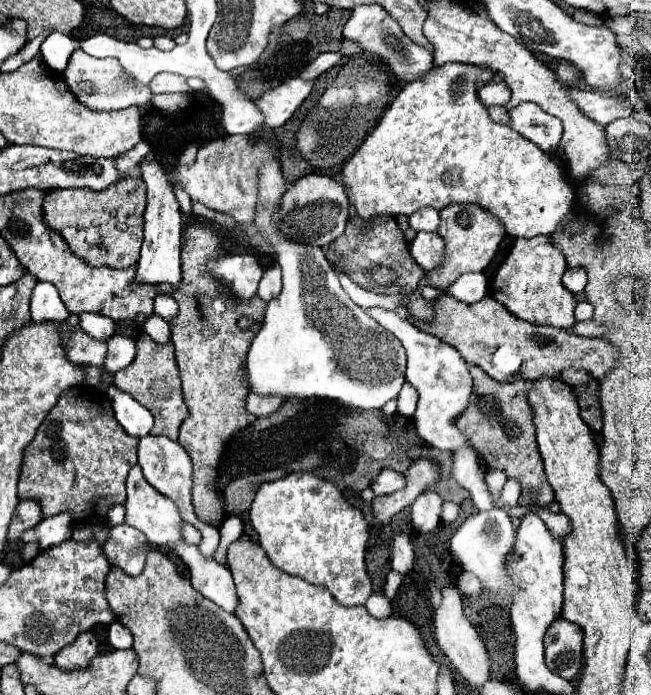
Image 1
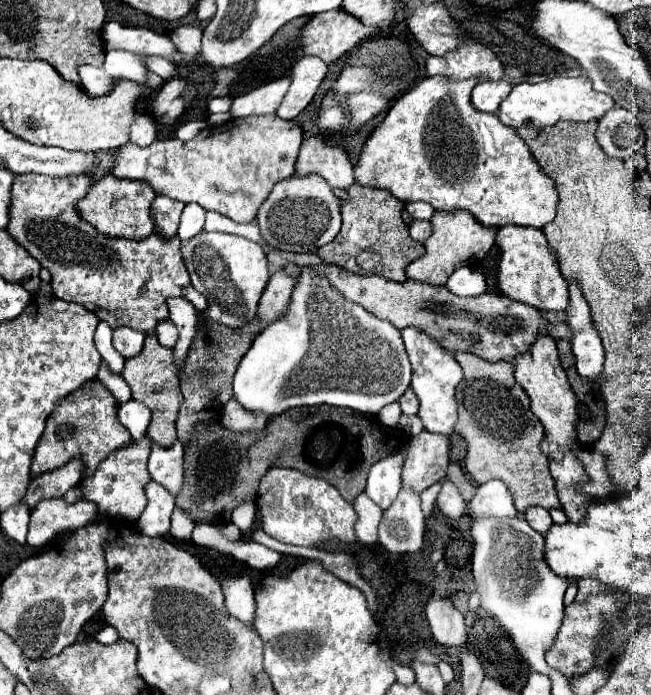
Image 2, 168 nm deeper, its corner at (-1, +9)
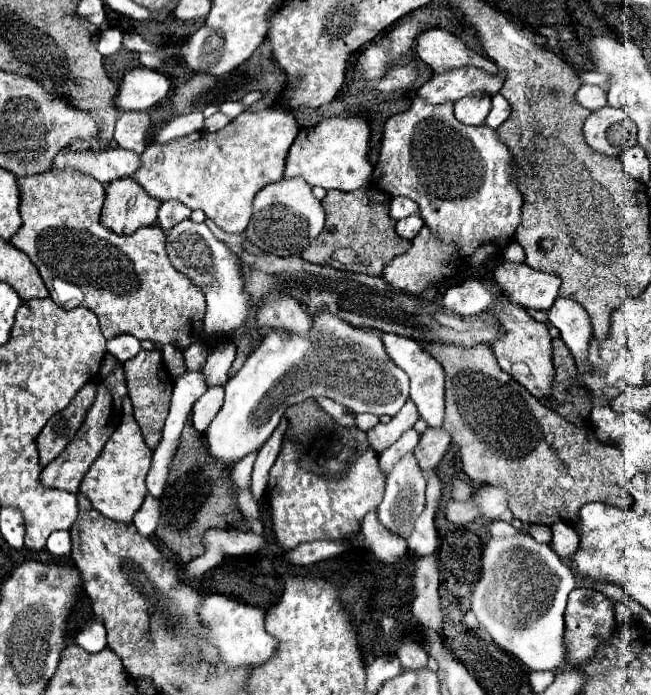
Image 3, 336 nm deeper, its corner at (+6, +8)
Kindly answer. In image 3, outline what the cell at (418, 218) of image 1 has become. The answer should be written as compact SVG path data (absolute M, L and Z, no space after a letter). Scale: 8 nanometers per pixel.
M394 197L390 201L390 215L394 219L404 219L404 217L410 217L416 213L418 213L418 205L416 205L416 201L412 201L408 197Z

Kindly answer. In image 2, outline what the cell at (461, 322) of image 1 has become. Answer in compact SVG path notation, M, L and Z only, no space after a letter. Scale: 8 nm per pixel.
M319 266L317 274L325 276L329 284L339 290L349 302L361 304L367 312L391 322L397 330L403 330L405 326L419 328L435 342L439 342L445 350L471 352L489 362L513 360L519 352L525 352L531 346L531 340L535 340L535 336L547 334L547 320L539 314L539 310L509 300L503 294L461 298L449 292L445 286L419 284L415 280L393 282L375 274L359 276L339 266Z

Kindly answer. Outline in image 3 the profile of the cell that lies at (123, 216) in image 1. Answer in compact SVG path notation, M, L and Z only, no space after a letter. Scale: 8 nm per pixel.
M126 177L104 187L104 205L100 223L118 235L132 235L140 227L156 221L160 201L150 197L140 185Z

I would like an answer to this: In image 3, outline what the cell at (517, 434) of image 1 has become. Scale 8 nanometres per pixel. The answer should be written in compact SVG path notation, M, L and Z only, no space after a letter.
M426 343L424 349L446 369L446 419L444 429L452 435L452 441L460 447L462 471L476 483L504 485L510 493L510 511L524 523L554 525L556 521L574 521L578 509L584 503L600 501L628 509L632 495L616 485L614 457L618 447L596 439L594 431L576 427L552 409L544 407L528 391L524 391L508 373L496 363L496 355L488 345L464 349L456 345Z

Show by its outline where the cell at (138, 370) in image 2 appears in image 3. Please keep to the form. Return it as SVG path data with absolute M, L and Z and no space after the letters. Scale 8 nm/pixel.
M142 349L134 359L126 361L122 367L124 367L124 377L126 377L128 397L132 399L132 405L134 405L134 419L138 421L138 425L142 429L146 445L150 449L154 449L162 437L162 427L164 427L164 421L168 415L174 381L170 381L170 373L168 373L168 369L164 369L162 355L156 349L152 349L152 351Z

